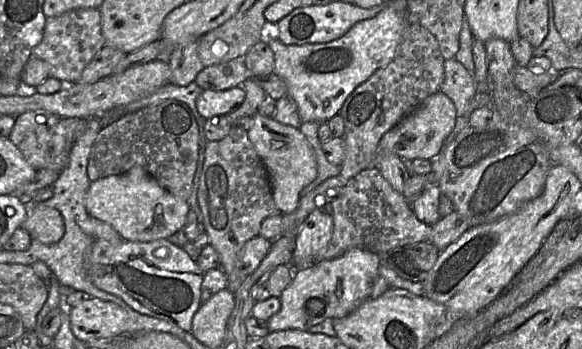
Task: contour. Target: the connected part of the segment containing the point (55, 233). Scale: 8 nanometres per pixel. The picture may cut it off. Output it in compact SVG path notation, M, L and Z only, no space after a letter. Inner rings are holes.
M32 204L26 206L26 218L22 226L28 231L31 238L43 244L51 245L61 240L65 233L64 220L60 212L52 207Z

